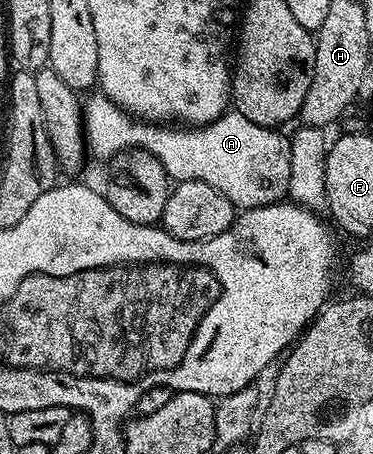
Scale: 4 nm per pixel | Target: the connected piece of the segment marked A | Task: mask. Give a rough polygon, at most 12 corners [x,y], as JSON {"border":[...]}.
{"border":[[88,95],[92,157],[159,159],[239,210],[287,196],[291,142],[228,110],[160,126]]}

